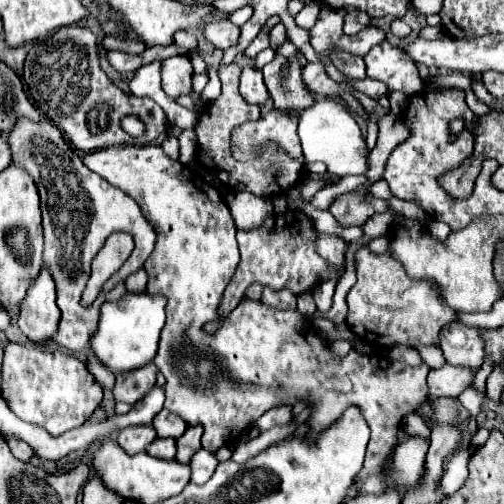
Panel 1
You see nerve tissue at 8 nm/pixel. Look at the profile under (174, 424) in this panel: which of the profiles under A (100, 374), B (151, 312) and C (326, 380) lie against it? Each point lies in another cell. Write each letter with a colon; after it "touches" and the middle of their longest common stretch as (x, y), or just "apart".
A: apart
B: apart
C: touches (177, 414)

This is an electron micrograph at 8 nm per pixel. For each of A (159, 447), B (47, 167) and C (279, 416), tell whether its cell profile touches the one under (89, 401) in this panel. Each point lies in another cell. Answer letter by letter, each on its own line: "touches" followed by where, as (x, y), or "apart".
A: apart
B: touches (65, 350)
C: apart

